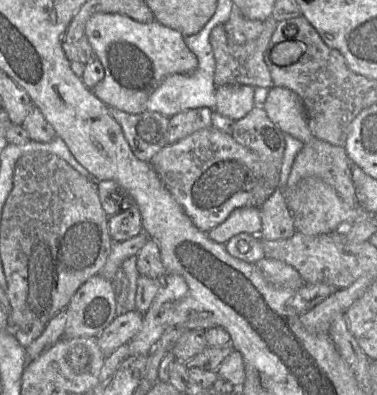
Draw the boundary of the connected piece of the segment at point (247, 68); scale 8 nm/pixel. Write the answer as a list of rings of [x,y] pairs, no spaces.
[[[272,16],[268,17],[264,21],[264,29],[259,37],[242,45],[233,44],[229,41],[223,24],[217,25],[213,28],[210,34],[210,43],[212,45],[216,62],[214,78],[216,87],[234,84],[263,88],[273,87],[273,81],[268,66],[265,63],[264,55],[277,27],[277,23],[278,22]]]

